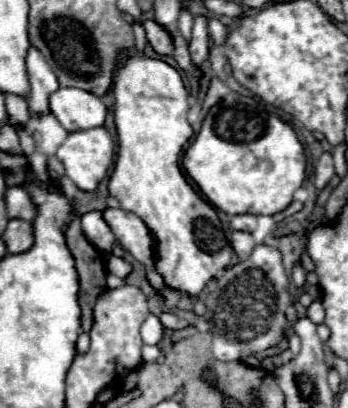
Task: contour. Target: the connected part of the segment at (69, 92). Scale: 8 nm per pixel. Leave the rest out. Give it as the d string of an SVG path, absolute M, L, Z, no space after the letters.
M60 87L50 95L50 111L66 131L100 127L106 119L106 105L100 97L74 87Z

